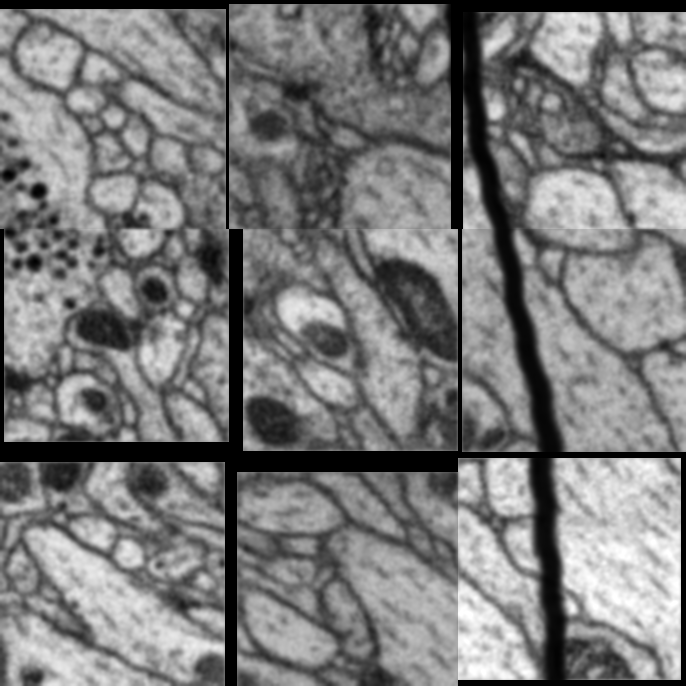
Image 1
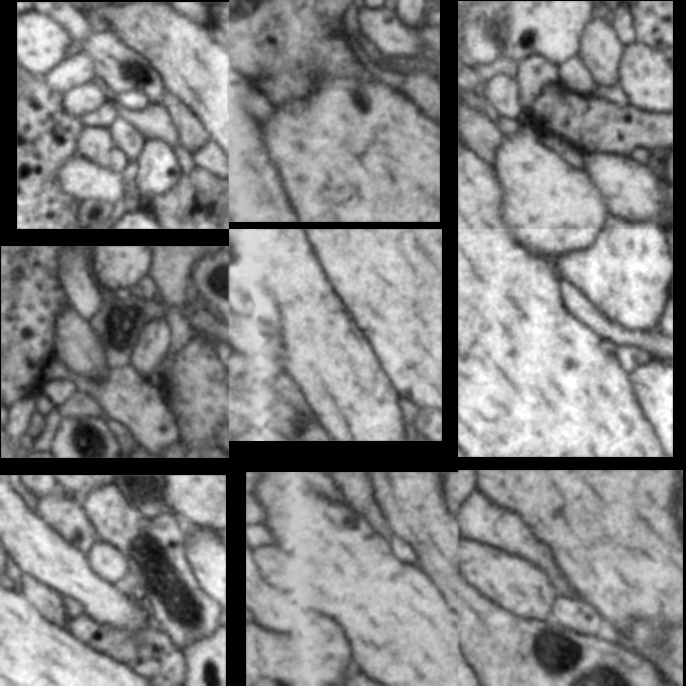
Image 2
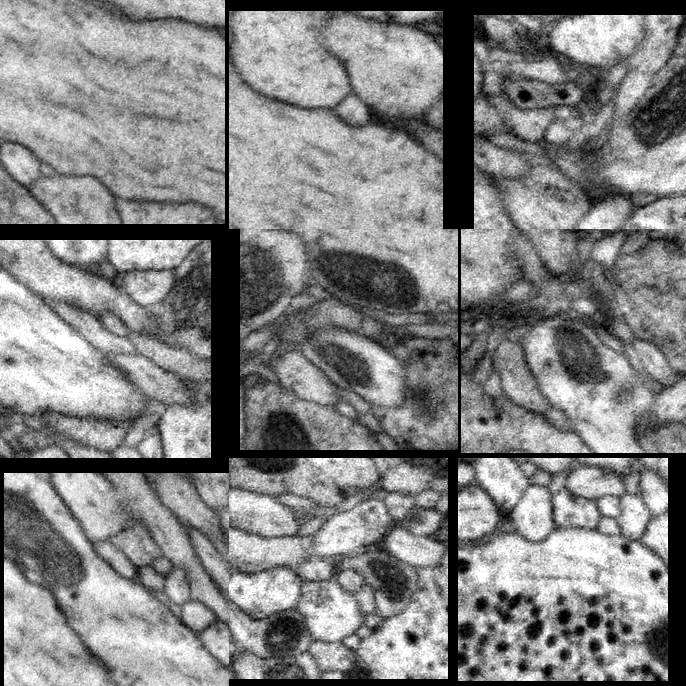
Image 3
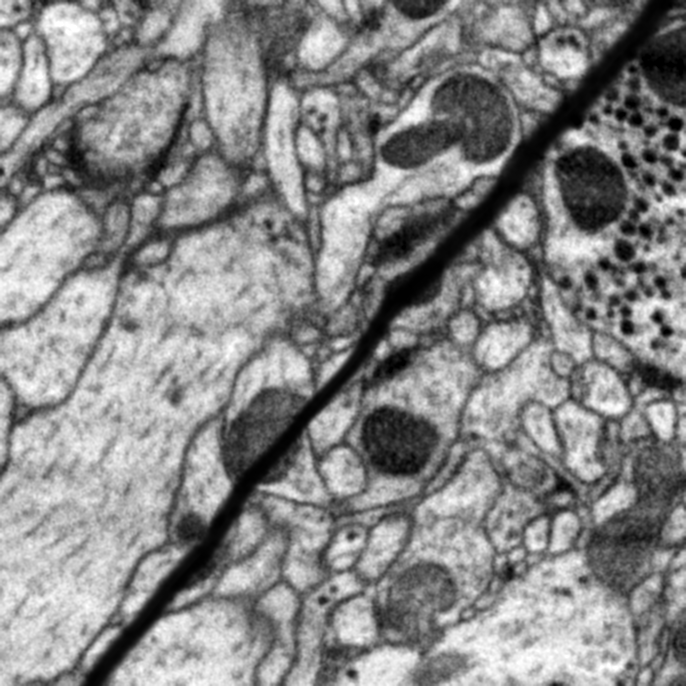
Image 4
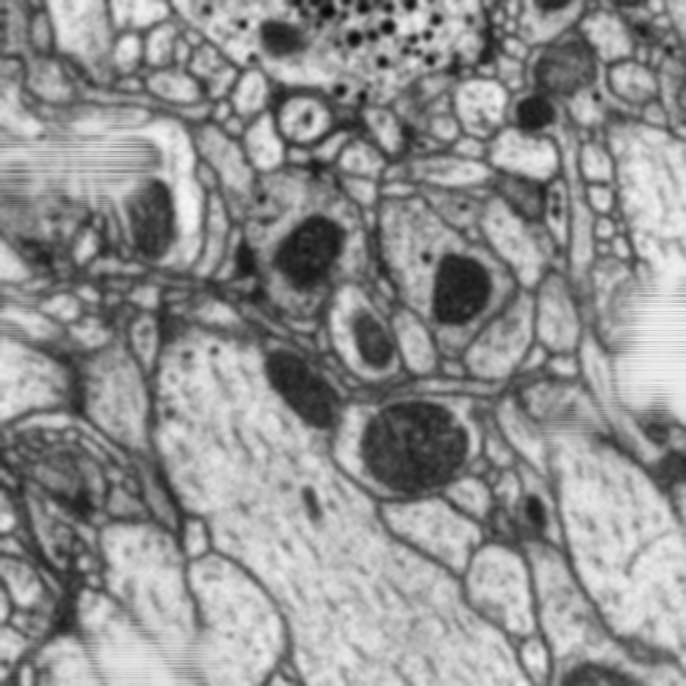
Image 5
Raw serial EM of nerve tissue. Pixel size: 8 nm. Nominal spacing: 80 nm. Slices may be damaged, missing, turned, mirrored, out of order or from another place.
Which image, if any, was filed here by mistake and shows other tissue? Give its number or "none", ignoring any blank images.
none

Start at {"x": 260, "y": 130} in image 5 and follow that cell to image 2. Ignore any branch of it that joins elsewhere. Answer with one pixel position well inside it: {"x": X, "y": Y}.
{"x": 158, "y": 170}

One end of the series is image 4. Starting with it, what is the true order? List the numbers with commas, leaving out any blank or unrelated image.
4, 5, 3, 1, 2

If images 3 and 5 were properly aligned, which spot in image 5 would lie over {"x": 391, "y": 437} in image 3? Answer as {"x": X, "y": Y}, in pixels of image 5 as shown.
{"x": 363, "y": 236}

